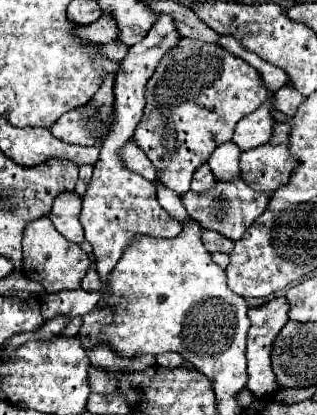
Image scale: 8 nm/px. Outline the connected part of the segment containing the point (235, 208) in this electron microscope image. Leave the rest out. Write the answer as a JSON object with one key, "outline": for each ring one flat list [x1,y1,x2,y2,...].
{"outline":[[239,177,235,183,215,183,215,187,207,193,183,193,181,201,189,217,195,219,203,229,213,229,233,241,239,241,251,223,267,209,269,195,253,191,243,177]]}

